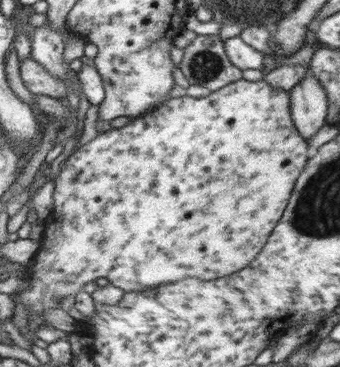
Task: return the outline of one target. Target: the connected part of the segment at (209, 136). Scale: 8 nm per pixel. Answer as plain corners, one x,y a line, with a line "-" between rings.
240,79
216,92
211,92
204,98
185,96
170,99
154,107
151,113
135,117
126,126
100,132
92,141
75,149
75,152
62,164
63,169
55,180
53,212
44,221
41,244
37,254
30,261
27,273
26,280
30,289
20,293
20,301
27,309
27,315
32,313
42,318
47,310
60,306
56,298
63,300
70,295
76,296
87,283
95,282
100,277
108,279
109,283
114,287
120,287
124,292
134,293
160,287
166,283
176,283
186,277
198,277
202,281
208,281
208,279
226,277
230,273
244,269
260,253
268,235
280,221
296,180
308,161
308,149
307,141
296,129
291,118
290,93
274,88
263,80

